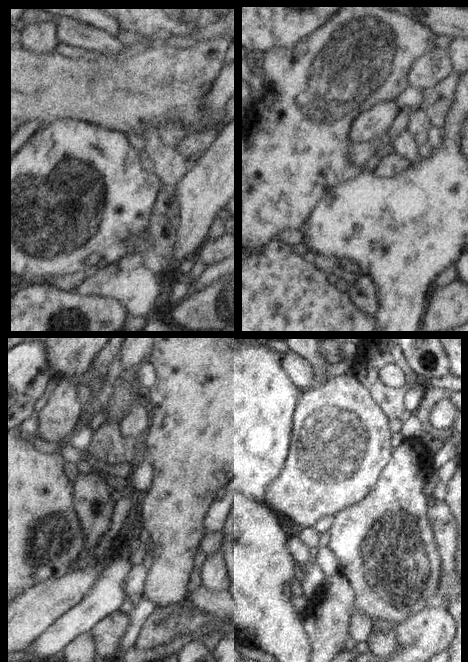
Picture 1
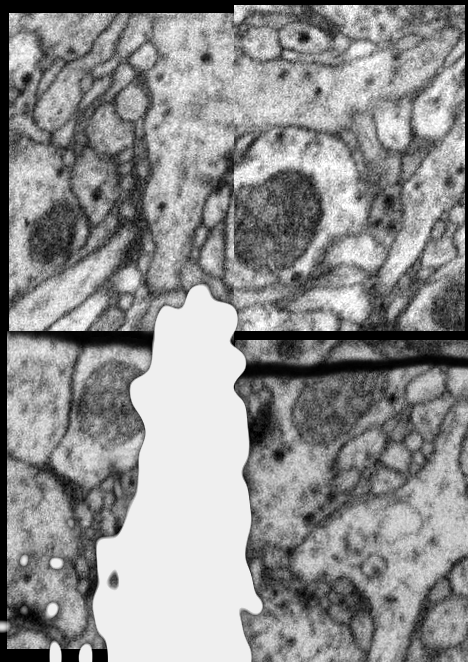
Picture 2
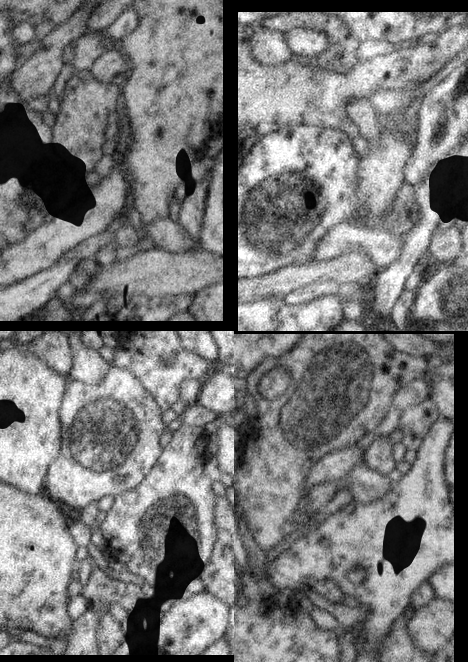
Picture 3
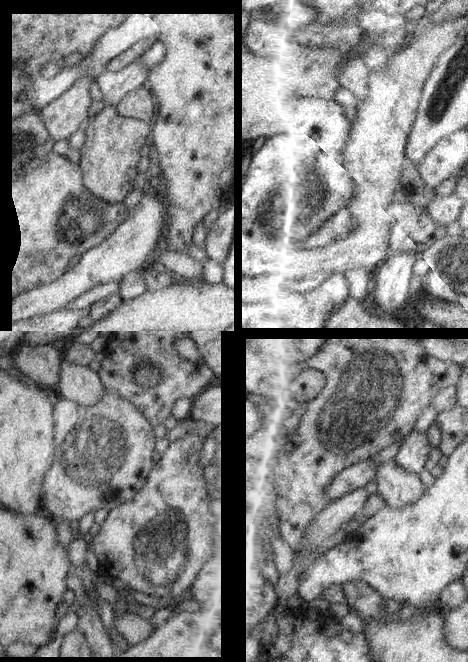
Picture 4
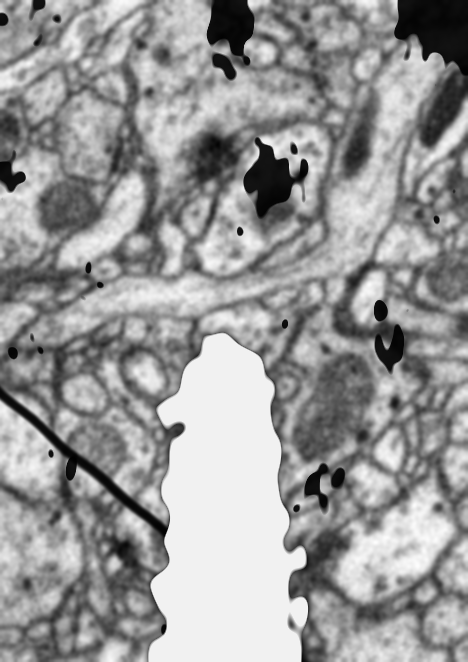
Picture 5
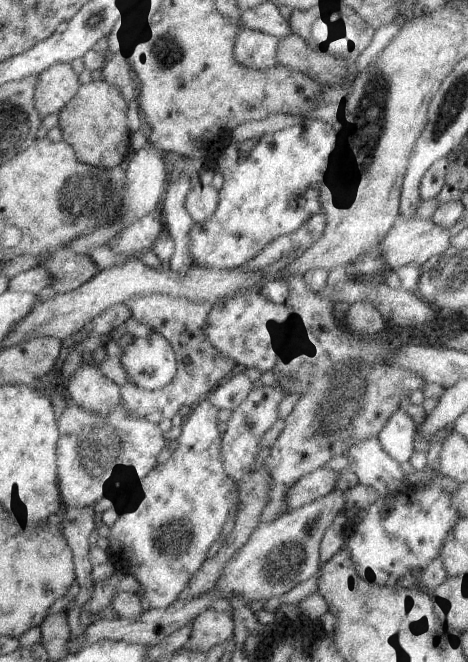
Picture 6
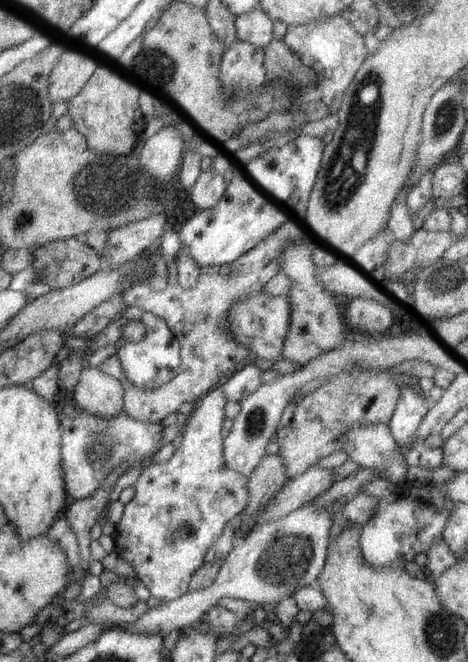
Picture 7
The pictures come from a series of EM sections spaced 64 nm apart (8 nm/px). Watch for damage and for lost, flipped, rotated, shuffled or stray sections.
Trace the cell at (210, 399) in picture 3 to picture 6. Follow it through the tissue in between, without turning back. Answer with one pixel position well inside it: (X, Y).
(232, 394)

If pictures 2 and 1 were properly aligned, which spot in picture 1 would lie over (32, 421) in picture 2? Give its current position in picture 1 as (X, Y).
(250, 461)

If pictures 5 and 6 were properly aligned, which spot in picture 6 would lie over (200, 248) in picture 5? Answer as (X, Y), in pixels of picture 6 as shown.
(208, 237)

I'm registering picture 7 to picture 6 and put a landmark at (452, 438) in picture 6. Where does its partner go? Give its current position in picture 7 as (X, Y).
(462, 425)

